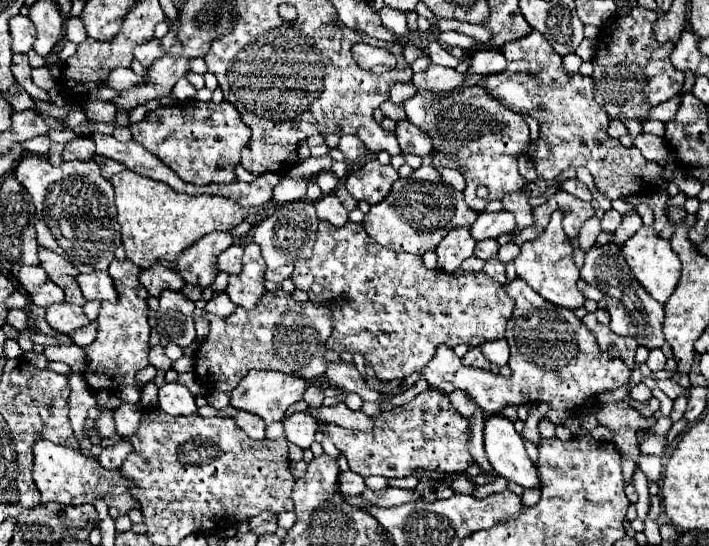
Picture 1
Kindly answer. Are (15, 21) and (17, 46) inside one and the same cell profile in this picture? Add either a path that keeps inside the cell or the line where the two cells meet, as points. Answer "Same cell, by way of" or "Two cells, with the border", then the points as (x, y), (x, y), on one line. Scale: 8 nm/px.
Same cell, by way of (17, 34)

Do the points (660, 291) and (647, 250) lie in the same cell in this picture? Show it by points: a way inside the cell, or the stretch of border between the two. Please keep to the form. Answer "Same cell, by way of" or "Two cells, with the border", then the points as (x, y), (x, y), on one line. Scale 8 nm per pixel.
Same cell, by way of (662, 289)

